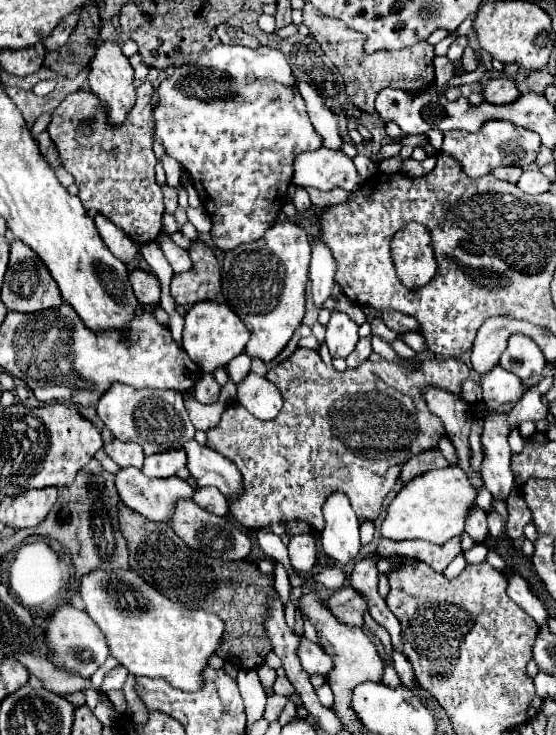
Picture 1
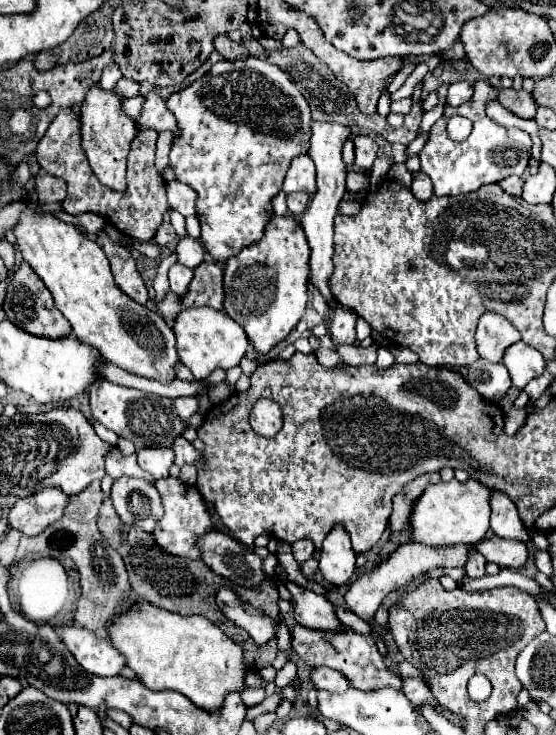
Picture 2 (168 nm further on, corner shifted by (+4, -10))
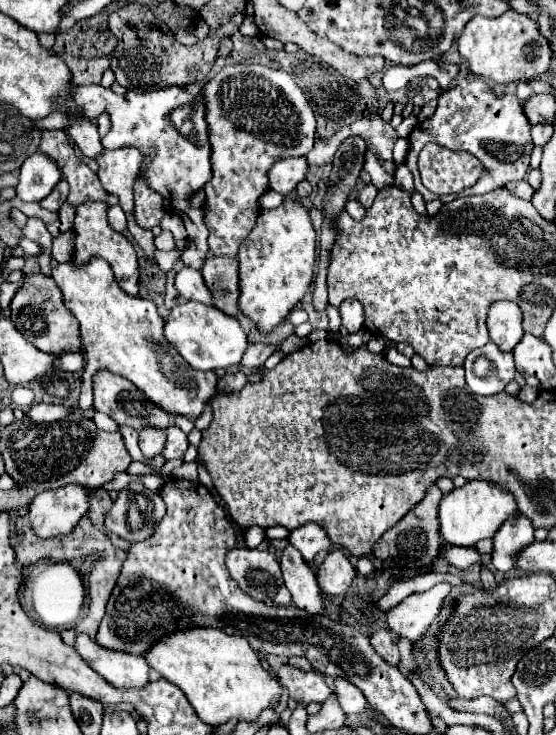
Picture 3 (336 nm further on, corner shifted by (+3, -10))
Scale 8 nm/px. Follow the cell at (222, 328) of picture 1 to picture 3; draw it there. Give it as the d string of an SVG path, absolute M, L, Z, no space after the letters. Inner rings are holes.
M184 302L170 310L164 326L166 340L180 352L180 356L194 370L216 370L228 368L232 364L240 364L242 354L248 346L246 334L240 322L214 306L204 306L200 302Z

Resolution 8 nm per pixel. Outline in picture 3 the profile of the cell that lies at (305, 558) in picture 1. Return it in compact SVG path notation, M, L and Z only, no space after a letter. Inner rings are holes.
M312 522L290 532L288 540L290 540L292 546L296 546L296 550L302 554L302 558L308 564L312 564L312 560L318 552L332 548L330 540L326 538L326 532L318 524L312 524Z

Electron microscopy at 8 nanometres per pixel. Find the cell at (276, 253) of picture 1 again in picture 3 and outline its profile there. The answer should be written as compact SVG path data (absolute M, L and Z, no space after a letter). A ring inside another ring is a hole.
M284 200L276 210L260 210L256 228L238 250L242 316L250 318L260 332L272 332L282 324L310 290L316 268L316 232L308 210L298 200Z

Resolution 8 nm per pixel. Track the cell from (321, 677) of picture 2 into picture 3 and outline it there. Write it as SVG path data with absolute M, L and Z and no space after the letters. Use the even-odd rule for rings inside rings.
M334 678L334 692L338 696L340 708L346 714L362 714L368 708L368 702L360 690L356 690L354 684L350 684L344 678Z

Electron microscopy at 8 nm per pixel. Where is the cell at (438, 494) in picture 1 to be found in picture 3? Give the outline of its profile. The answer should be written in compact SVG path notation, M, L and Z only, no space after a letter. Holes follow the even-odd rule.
M470 480L462 488L454 488L442 496L438 508L440 538L454 546L474 546L484 538L492 538L500 524L512 514L516 516L518 508L510 492L504 492L502 488L484 480Z

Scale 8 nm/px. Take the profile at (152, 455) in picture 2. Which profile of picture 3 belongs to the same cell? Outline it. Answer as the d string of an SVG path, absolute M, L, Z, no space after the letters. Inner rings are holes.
M142 428L142 430L140 430L140 440L138 440L138 444L140 444L142 454L144 454L148 460L152 460L152 458L156 458L156 456L162 454L164 442L166 442L166 432L154 430L154 428Z

